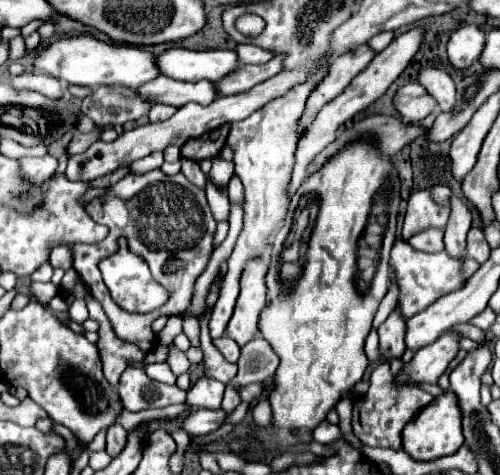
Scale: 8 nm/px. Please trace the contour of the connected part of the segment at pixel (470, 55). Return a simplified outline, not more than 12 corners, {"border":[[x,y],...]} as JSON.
{"border":[[458,27],[446,45],[448,61],[468,69],[482,53],[484,31]]}

